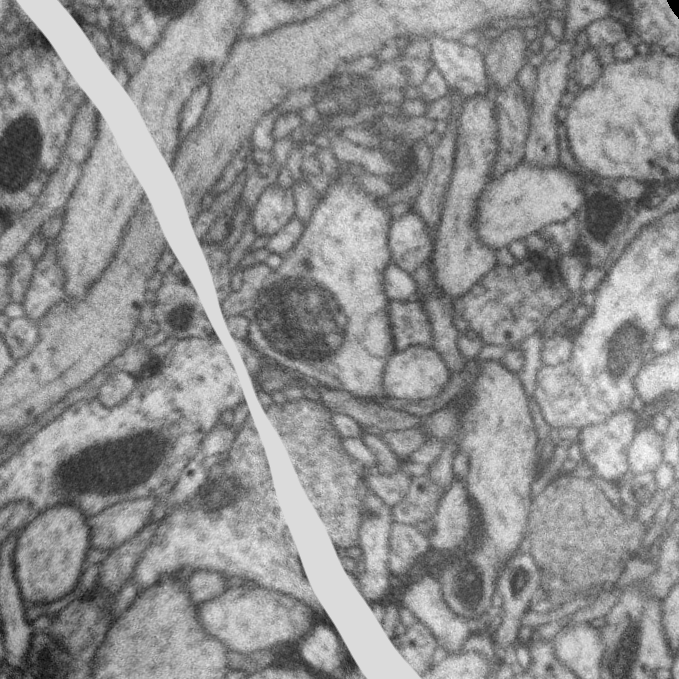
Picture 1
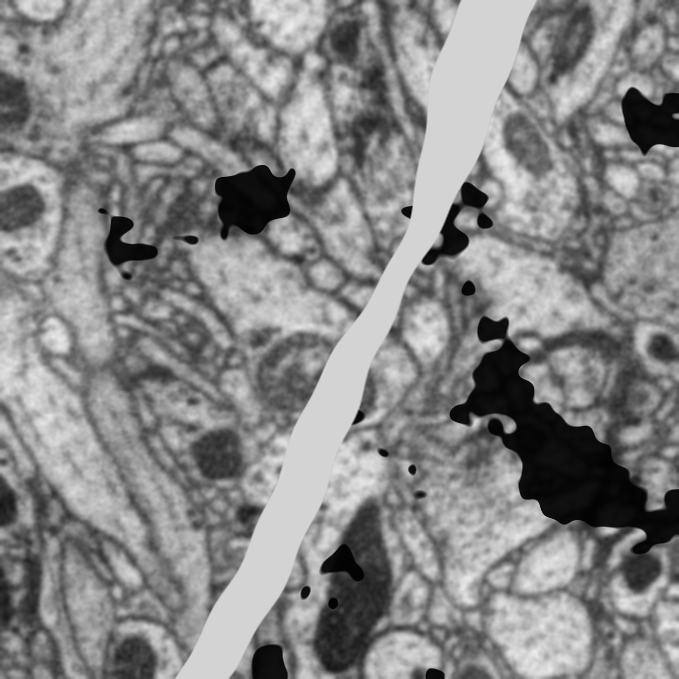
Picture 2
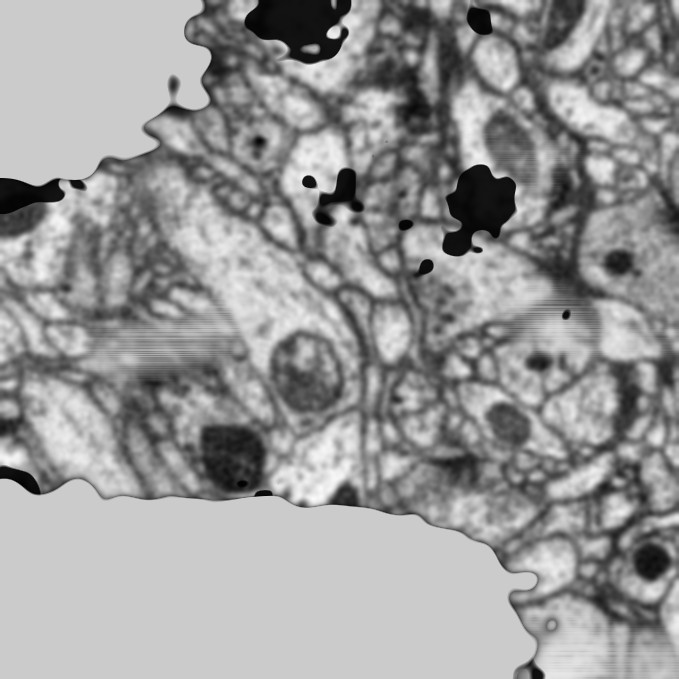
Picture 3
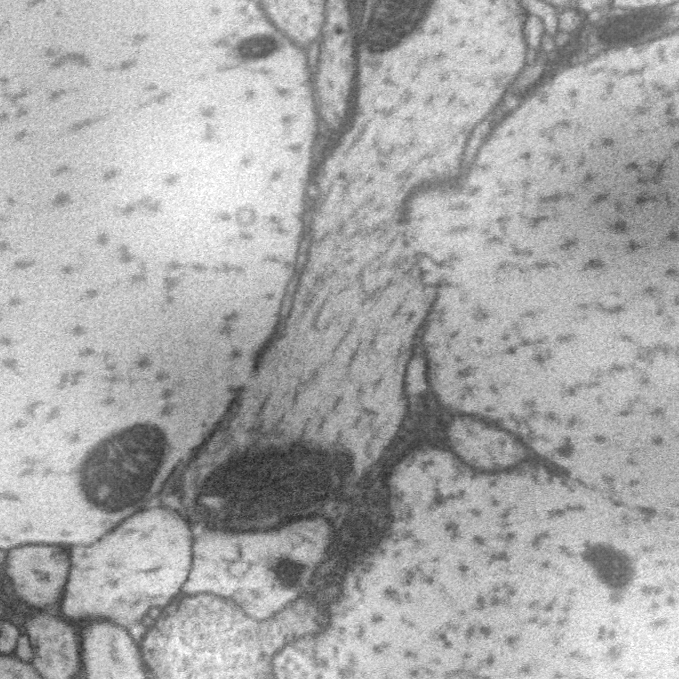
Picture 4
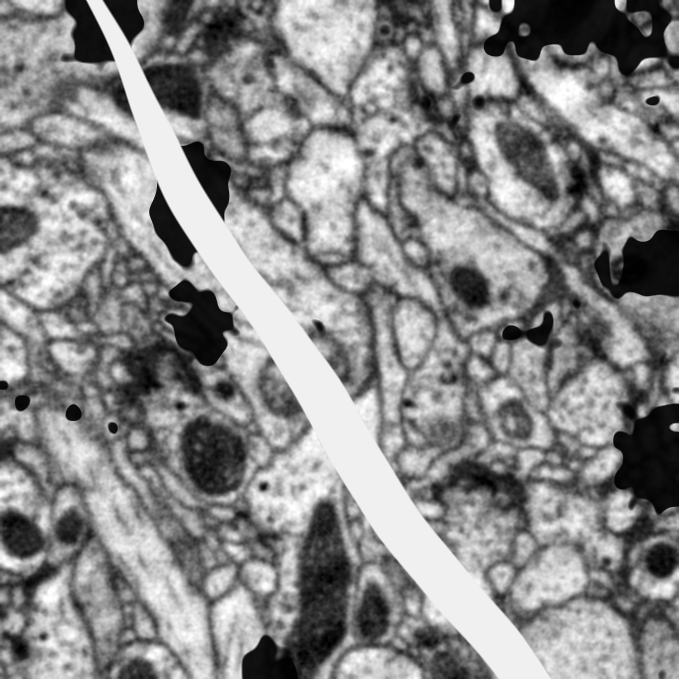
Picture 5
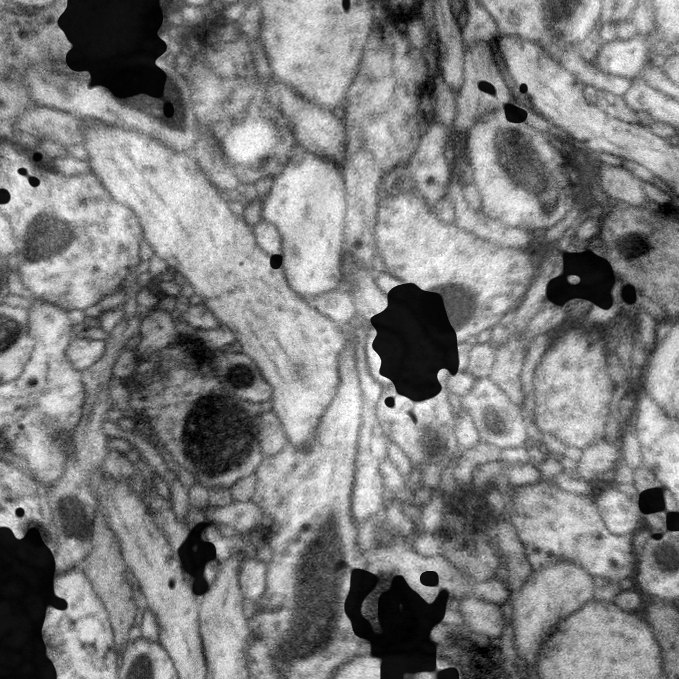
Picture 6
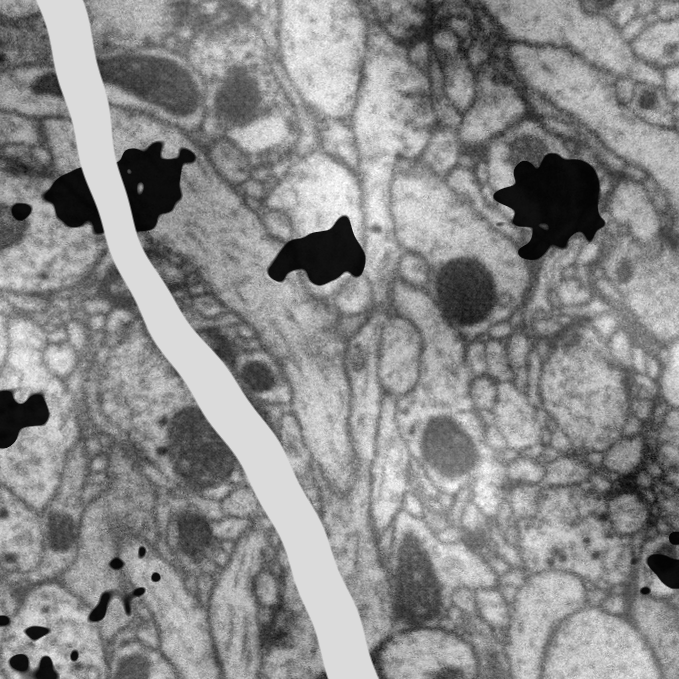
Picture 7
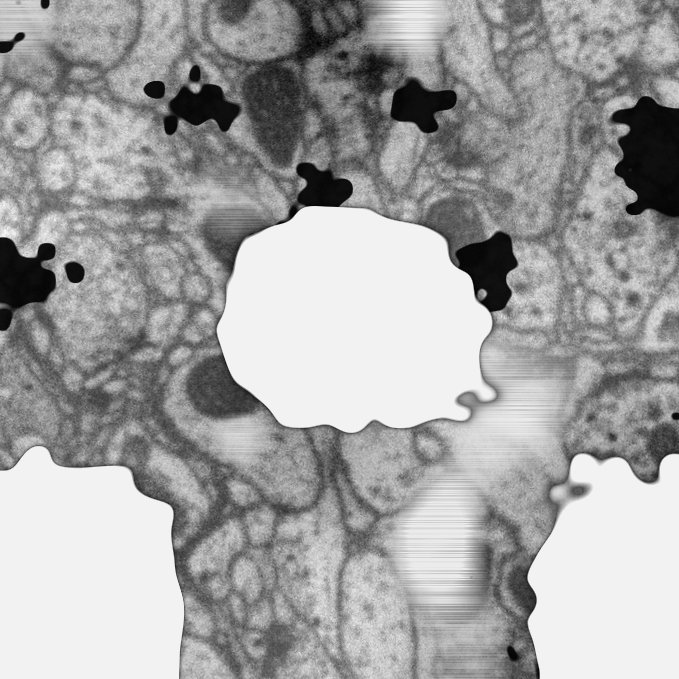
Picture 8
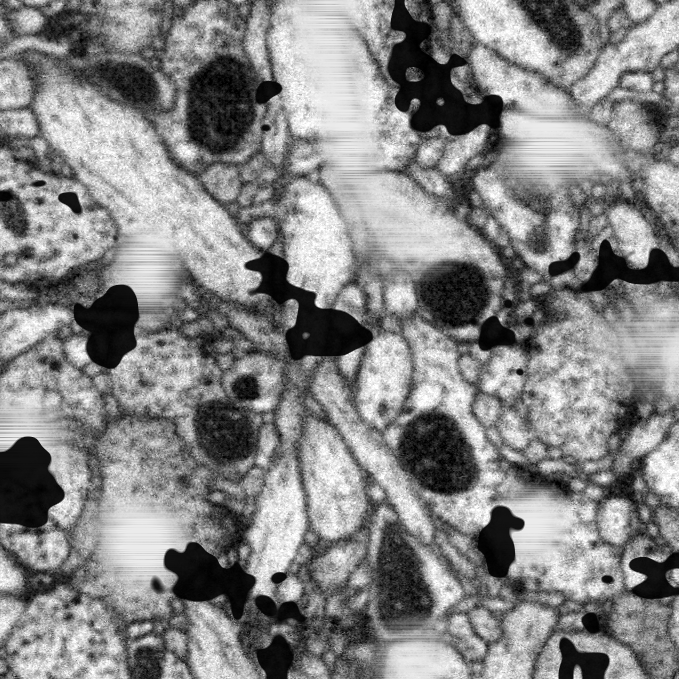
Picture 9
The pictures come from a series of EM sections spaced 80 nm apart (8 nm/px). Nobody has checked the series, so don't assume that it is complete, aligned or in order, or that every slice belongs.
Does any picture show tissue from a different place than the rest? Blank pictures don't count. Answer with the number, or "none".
4

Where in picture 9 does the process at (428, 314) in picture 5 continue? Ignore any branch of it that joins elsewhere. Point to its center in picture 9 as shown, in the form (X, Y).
(384, 379)

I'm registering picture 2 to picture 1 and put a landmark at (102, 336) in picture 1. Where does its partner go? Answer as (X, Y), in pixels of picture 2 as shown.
(183, 534)

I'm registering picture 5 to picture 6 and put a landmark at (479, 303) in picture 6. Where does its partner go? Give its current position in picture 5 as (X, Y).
(497, 289)

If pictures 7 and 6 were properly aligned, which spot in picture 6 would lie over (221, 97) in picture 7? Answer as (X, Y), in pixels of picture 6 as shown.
(205, 105)

